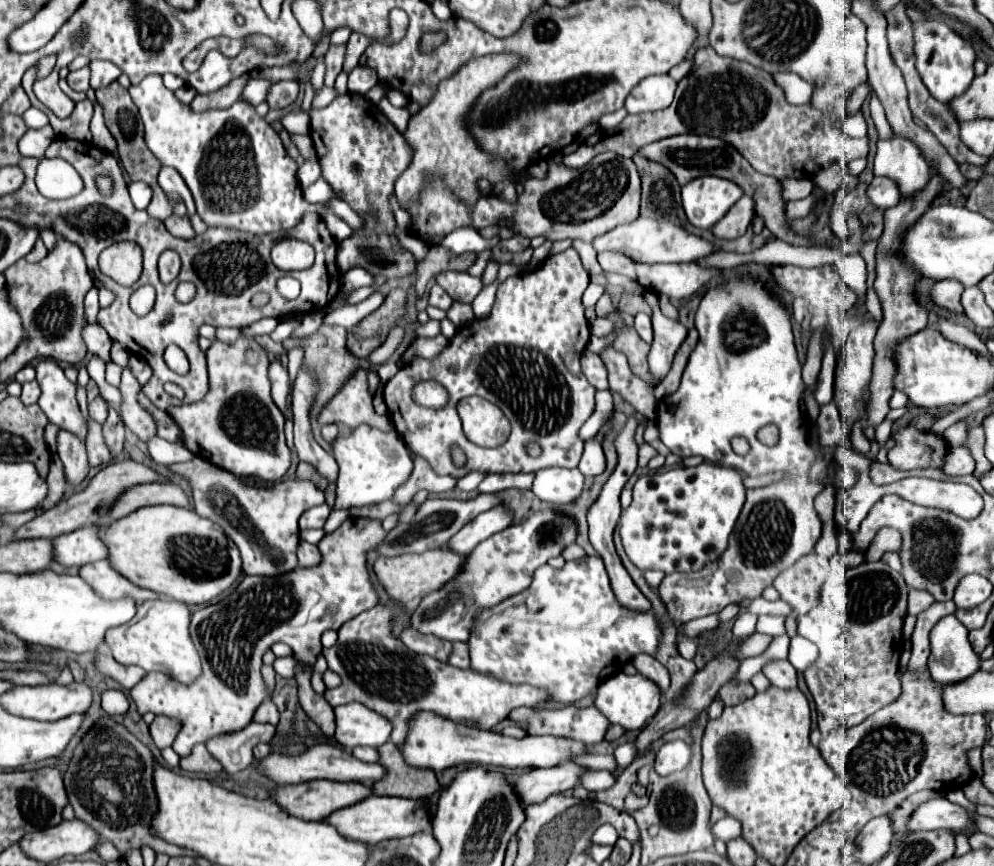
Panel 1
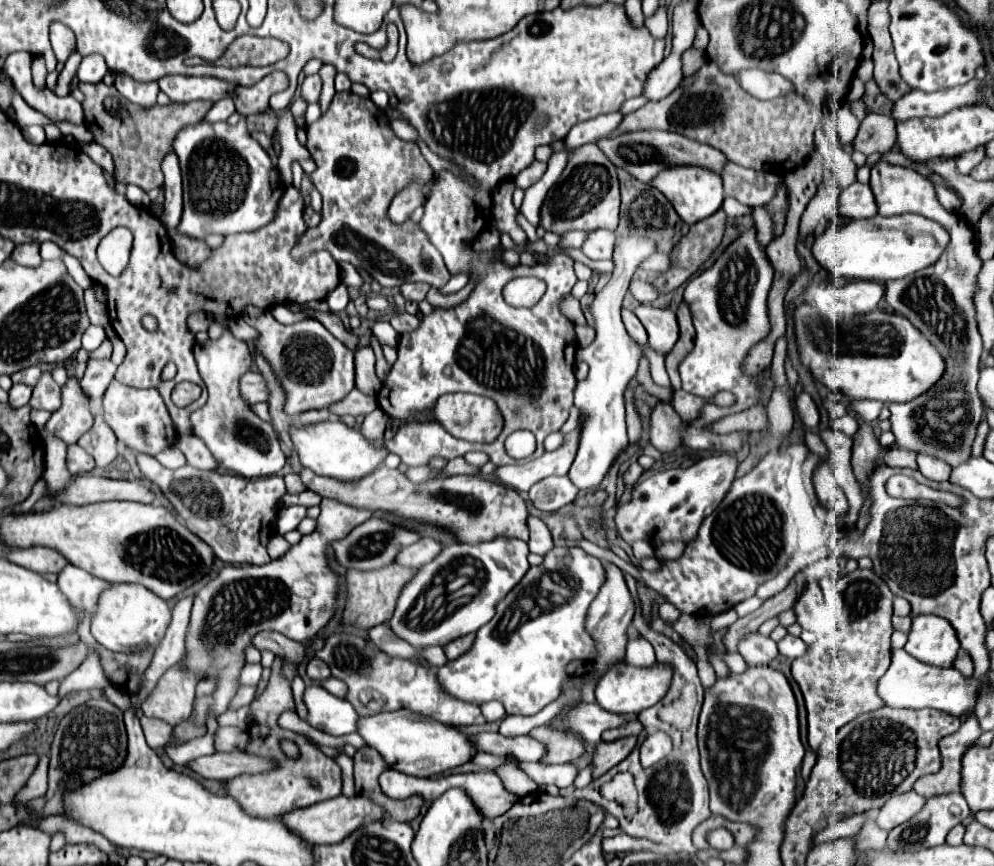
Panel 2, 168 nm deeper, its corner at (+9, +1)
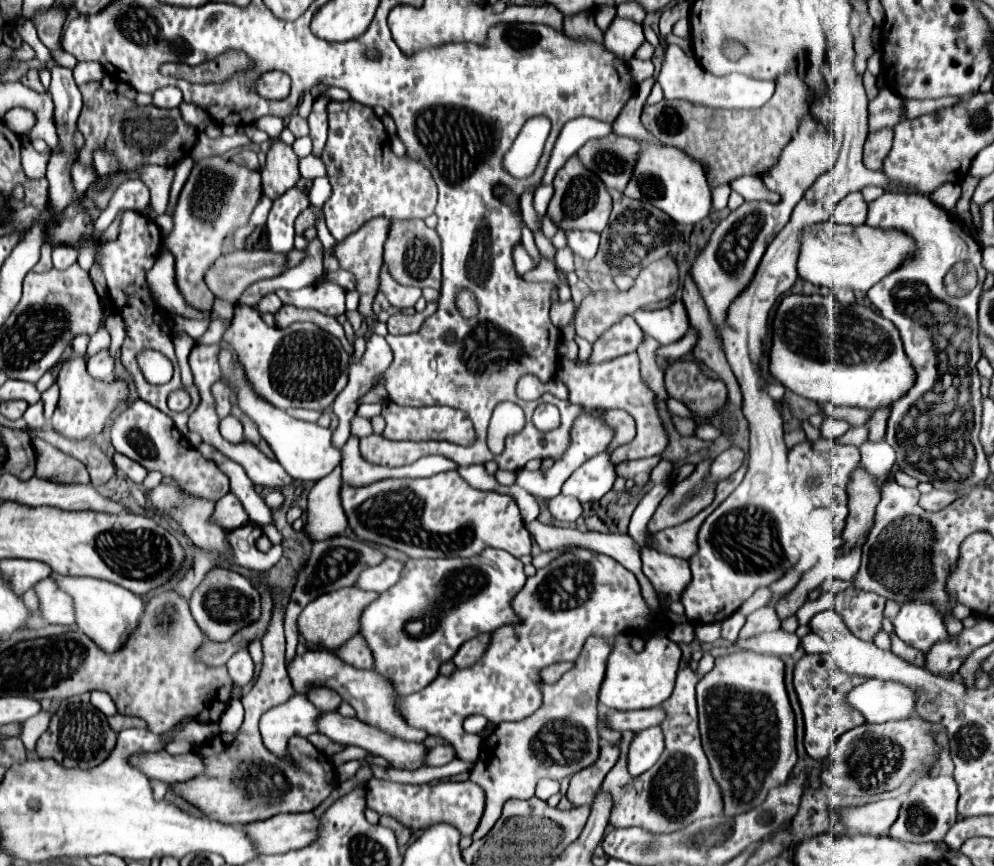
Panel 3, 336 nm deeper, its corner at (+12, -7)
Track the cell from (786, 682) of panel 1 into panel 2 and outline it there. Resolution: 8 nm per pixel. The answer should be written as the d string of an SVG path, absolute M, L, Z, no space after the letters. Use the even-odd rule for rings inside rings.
M751 632L751 634L743 636L739 640L737 650L745 658L747 664L755 664L755 666L769 664L769 662L773 662L775 656L779 656L777 644L769 636L763 636L759 632Z

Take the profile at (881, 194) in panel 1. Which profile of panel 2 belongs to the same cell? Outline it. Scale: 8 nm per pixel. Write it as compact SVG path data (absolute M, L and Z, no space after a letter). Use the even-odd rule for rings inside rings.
M857 180L851 186L847 186L841 192L837 214L841 218L853 218L853 220L875 216L877 214L877 204L875 204L875 198L873 198L873 192L871 192L869 184L861 184Z

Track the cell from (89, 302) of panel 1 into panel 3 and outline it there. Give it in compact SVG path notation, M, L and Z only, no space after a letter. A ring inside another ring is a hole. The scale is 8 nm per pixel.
M58 246L52 252L52 262L58 270L66 270L68 266L72 266L76 262L76 250L72 250L68 246Z

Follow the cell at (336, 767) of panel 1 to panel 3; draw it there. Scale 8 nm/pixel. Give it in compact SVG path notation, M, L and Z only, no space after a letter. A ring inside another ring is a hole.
M162 750L148 756L134 756L132 762L136 764L136 768L148 774L150 780L162 780L166 784L188 782L204 772L204 764L194 752L172 756L166 750Z

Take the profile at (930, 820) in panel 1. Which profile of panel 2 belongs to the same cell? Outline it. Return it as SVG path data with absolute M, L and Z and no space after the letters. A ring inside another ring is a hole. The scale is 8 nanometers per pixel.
M913 790L903 792L899 796L891 796L891 800L887 800L887 804L883 804L883 808L875 812L875 822L879 828L891 830L915 816L923 808L923 802L925 798Z

